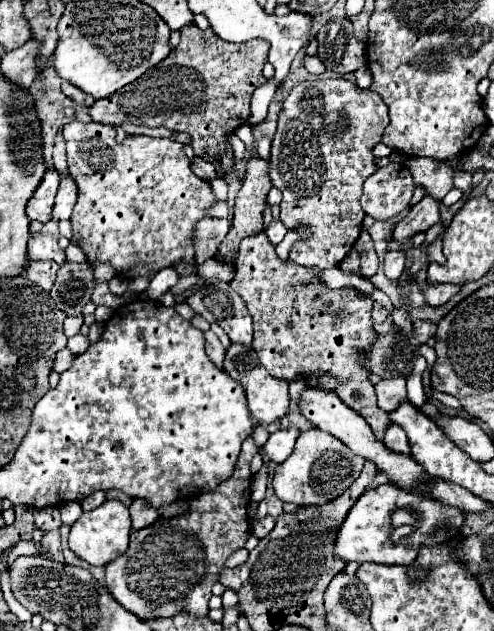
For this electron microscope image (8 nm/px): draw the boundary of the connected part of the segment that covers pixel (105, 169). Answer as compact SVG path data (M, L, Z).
M70 122L64 126L64 138L68 148L68 170L78 184L78 202L72 212L74 244L80 244L92 266L110 262L122 276L142 276L158 272L178 260L192 260L192 232L194 224L206 216L206 208L214 202L214 192L208 182L198 178L190 170L190 160L184 154L184 144L172 138L148 138L126 136L124 142L116 142L116 130L110 124L100 122Z

